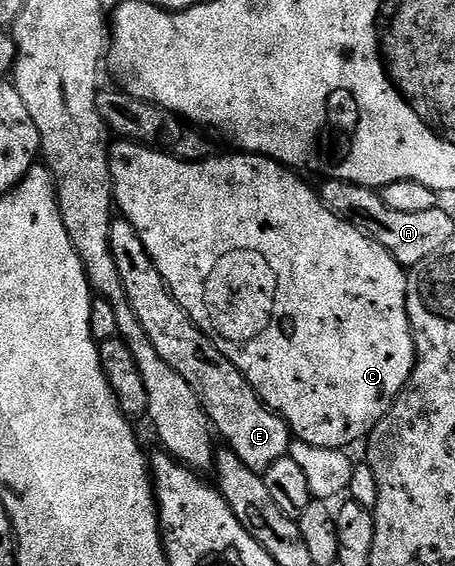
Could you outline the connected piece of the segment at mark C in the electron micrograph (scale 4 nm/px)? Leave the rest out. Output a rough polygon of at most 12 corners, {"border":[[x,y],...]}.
{"border":[[120,139],[115,208],[295,440],[416,367],[408,273],[299,172]]}

